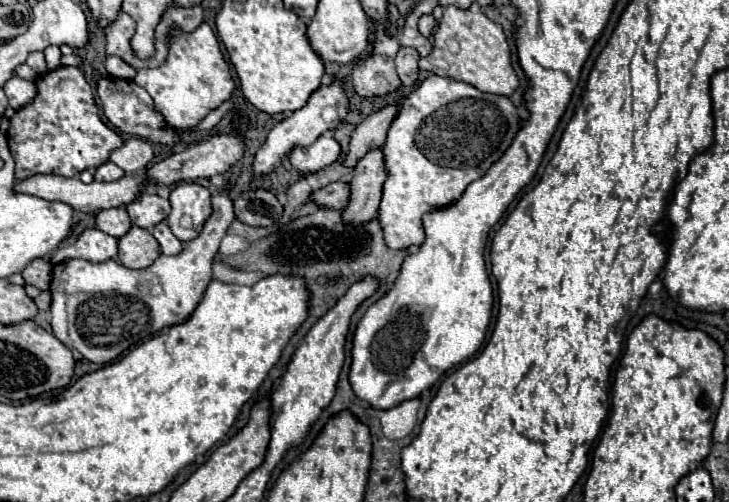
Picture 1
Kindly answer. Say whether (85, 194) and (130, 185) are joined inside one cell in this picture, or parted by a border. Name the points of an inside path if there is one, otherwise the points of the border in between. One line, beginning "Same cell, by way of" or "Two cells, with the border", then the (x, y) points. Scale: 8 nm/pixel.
Same cell, by way of (107, 190)

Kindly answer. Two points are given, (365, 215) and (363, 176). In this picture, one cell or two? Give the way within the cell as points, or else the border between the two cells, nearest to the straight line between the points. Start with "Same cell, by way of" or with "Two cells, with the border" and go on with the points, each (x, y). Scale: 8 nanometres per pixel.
Same cell, by way of (362, 215)

